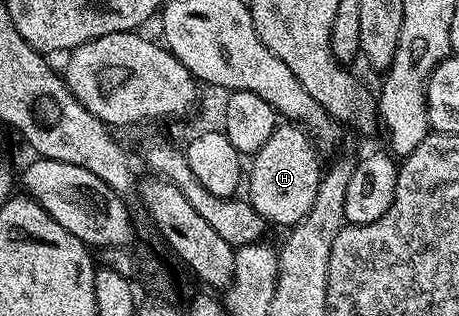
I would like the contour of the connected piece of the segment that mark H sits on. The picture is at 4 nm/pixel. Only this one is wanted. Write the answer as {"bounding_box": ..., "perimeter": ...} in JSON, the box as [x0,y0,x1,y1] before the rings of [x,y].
{"bounding_box":[248,121,324,229],"perimeter":[[[282,121],[272,133],[272,137],[268,137],[268,141],[264,141],[262,148],[252,157],[251,163],[254,164],[251,167],[249,164],[248,167],[248,198],[256,213],[260,213],[260,217],[267,224],[275,223],[278,227],[289,229],[306,216],[308,209],[312,209],[312,201],[316,201],[316,189],[322,180],[324,167],[323,164],[318,164],[314,143],[309,138],[314,140],[297,122]]]}

